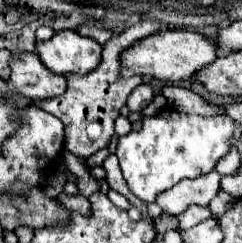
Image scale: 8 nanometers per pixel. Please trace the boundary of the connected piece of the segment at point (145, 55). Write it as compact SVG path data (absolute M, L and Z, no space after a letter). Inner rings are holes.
M166 30L164 34L152 34L134 42L124 54L120 54L120 72L128 76L150 76L162 82L180 82L194 76L200 68L216 60L216 44L208 42L202 34L190 30Z

